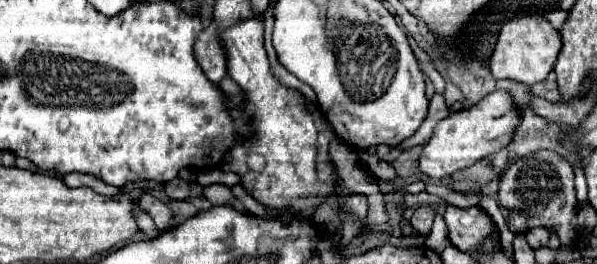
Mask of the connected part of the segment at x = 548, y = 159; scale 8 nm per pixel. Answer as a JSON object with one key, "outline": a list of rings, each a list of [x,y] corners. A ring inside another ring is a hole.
{"outline":[[[539,150],[513,166],[499,180],[499,204],[509,212],[527,214],[527,228],[551,228],[557,232],[563,246],[573,246],[579,238],[577,228],[577,196],[575,172],[571,164],[551,150]]]}

